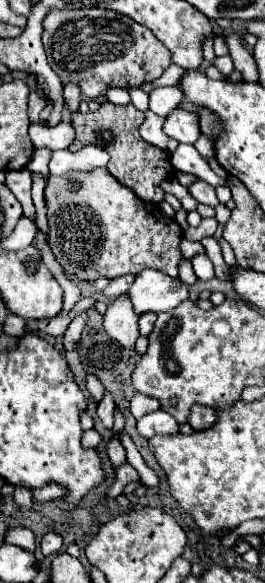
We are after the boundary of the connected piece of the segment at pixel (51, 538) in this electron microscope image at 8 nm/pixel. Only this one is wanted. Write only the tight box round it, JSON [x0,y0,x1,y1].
[41,533,63,557]

